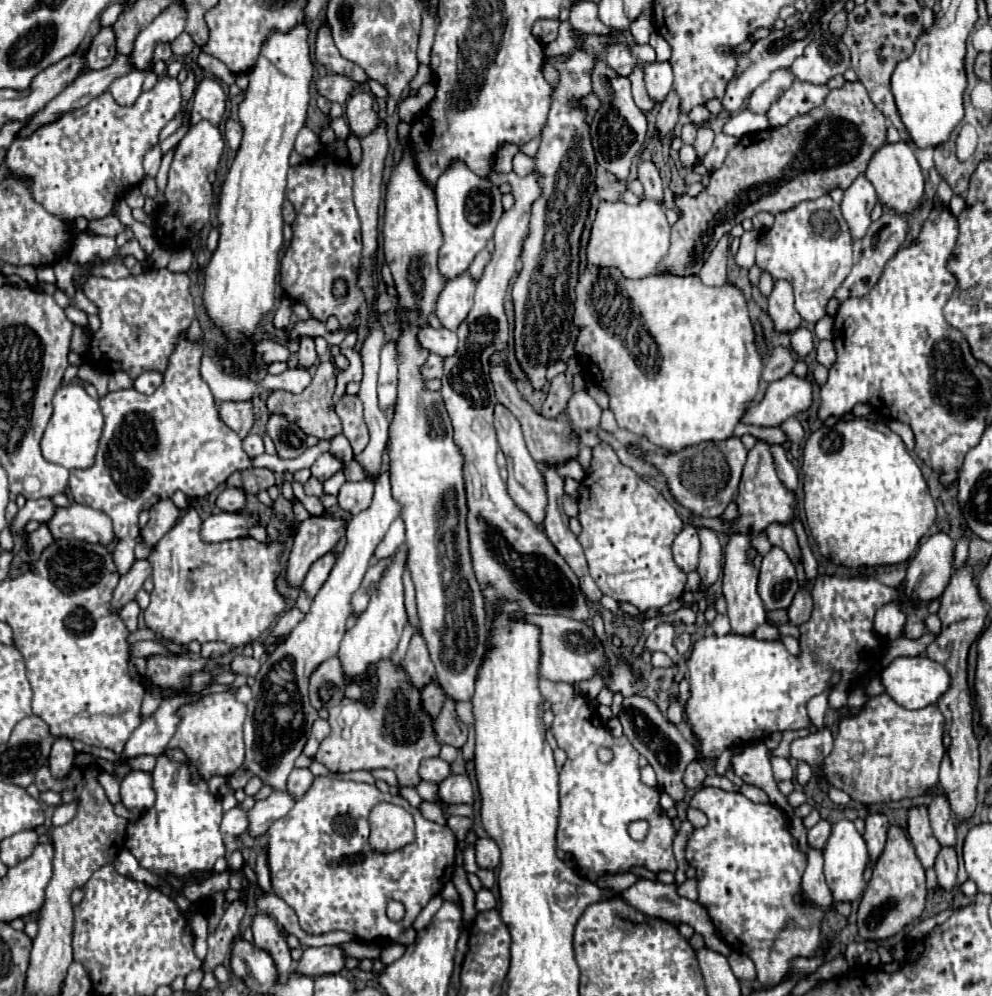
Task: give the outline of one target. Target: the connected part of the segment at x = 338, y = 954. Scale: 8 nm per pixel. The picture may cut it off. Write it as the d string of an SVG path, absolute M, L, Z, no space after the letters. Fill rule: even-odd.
M307 947L297 961L295 973L305 977L319 977L327 973L339 973L343 969L345 955L339 947Z

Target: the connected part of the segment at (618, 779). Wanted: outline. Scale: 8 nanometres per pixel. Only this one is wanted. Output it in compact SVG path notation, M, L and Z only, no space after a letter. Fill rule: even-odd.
M539 679L539 691L545 701L551 703L555 715L551 723L551 733L557 745L567 753L567 761L559 773L559 827L557 827L557 847L571 851L577 869L585 879L595 881L603 873L623 873L631 865L647 867L653 873L665 869L677 869L673 857L675 829L669 817L655 813L659 805L659 791L647 787L639 779L639 753L623 735L615 739L605 723L601 721L597 709L581 695L581 691L569 683L553 683ZM609 747L615 753L611 763L601 763L597 759L597 749ZM647 821L649 831L643 841L635 841L629 835L629 823Z

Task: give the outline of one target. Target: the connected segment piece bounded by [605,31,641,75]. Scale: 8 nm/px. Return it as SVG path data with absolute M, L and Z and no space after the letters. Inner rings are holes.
M621 31L619 35L613 35L613 37L617 39L617 45L613 45L613 47L607 49L605 59L607 59L607 63L609 63L619 75L629 75L629 73L635 69L635 65L641 63L639 59L635 59L635 57L629 53L629 45L633 43L633 37L631 37L629 31Z

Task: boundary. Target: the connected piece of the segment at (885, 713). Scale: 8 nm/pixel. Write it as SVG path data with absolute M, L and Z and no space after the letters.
M887 693L869 697L861 711L847 713L841 719L835 747L823 763L825 775L833 787L865 805L925 795L939 777L943 723L937 705L909 711L899 707Z

